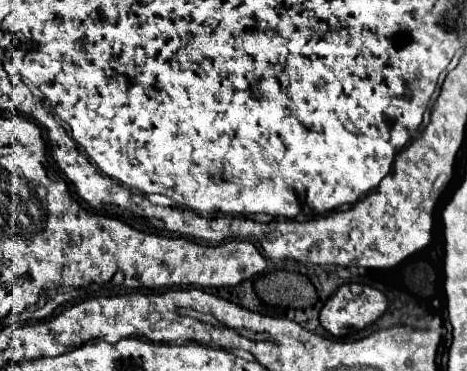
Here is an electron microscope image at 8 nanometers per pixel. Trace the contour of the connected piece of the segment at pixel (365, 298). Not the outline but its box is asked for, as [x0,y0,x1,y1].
[320,283,386,335]

